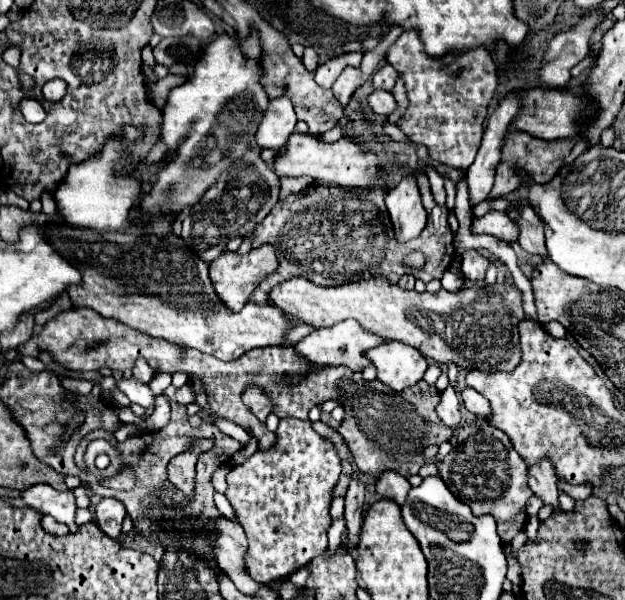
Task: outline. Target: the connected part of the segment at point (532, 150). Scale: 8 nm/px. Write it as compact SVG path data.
M512 130L506 136L506 144L502 148L502 160L500 160L498 168L496 168L496 180L494 180L490 196L498 198L498 196L504 196L504 194L510 194L512 190L516 190L522 184L520 178L516 178L516 174L514 174L516 166L524 168L538 184L548 182L558 172L562 162L568 158L572 148L574 148L574 140L570 140L570 138L564 138L564 140L540 140L536 136L530 136L528 132Z

